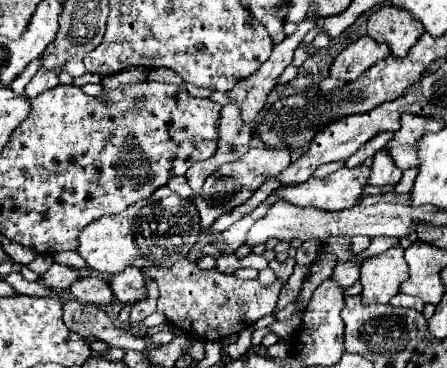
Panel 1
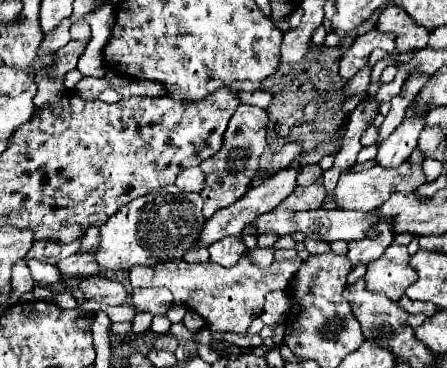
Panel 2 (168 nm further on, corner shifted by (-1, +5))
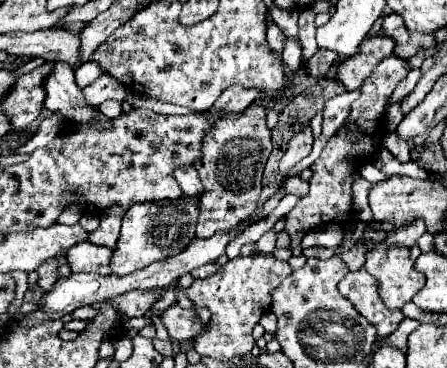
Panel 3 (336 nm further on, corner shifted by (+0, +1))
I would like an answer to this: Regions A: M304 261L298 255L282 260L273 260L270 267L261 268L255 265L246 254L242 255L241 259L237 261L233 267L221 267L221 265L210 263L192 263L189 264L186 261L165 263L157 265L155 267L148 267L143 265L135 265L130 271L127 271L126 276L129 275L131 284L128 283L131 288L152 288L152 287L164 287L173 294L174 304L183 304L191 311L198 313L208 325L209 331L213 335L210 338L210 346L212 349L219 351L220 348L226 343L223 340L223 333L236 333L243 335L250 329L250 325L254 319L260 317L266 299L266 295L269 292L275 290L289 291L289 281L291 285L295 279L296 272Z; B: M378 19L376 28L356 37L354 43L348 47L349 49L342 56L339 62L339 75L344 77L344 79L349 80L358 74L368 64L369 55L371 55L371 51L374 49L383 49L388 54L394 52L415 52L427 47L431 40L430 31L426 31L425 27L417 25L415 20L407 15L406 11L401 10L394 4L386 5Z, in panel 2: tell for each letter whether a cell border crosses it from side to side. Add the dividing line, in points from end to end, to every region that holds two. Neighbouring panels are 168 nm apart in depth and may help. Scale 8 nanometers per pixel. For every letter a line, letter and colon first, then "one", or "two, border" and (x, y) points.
A: one
B: two, border (376, 28), (383, 32), (391, 32), (395, 36), (394, 44), (396, 51)

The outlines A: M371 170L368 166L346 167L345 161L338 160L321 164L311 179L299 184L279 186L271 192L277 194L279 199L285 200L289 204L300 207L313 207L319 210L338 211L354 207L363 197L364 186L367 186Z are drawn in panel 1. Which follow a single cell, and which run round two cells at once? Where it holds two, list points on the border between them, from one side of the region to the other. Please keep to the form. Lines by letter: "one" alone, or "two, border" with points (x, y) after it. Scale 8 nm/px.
A: two, border (345, 165), (322, 178), (313, 175)

